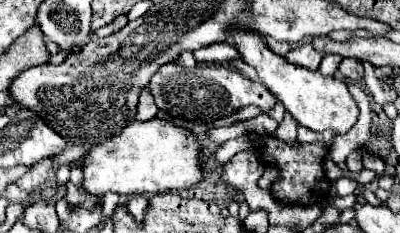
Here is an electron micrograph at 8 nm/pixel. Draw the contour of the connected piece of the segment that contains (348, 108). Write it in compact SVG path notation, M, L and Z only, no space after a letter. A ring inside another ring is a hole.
M228 30L228 34L230 34L232 44L236 46L242 62L248 66L254 66L254 70L260 76L260 82L286 106L286 110L298 120L298 124L302 124L314 132L324 132L324 130L332 128L336 134L344 134L356 124L358 106L342 78L324 76L324 74L320 74L320 70L310 72L308 68L290 64L284 56L272 52L266 46L264 36L256 36L256 32Z

